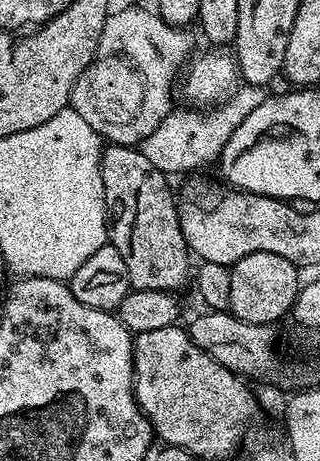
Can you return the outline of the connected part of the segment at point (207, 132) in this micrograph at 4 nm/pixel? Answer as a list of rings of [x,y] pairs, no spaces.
[[[244,84],[217,107],[203,110],[174,108],[165,116],[158,128],[139,143],[138,148],[142,156],[146,156],[146,160],[168,176],[200,168],[210,162],[215,163],[235,128],[238,128],[238,125],[242,124],[269,96],[269,89],[265,86]]]

